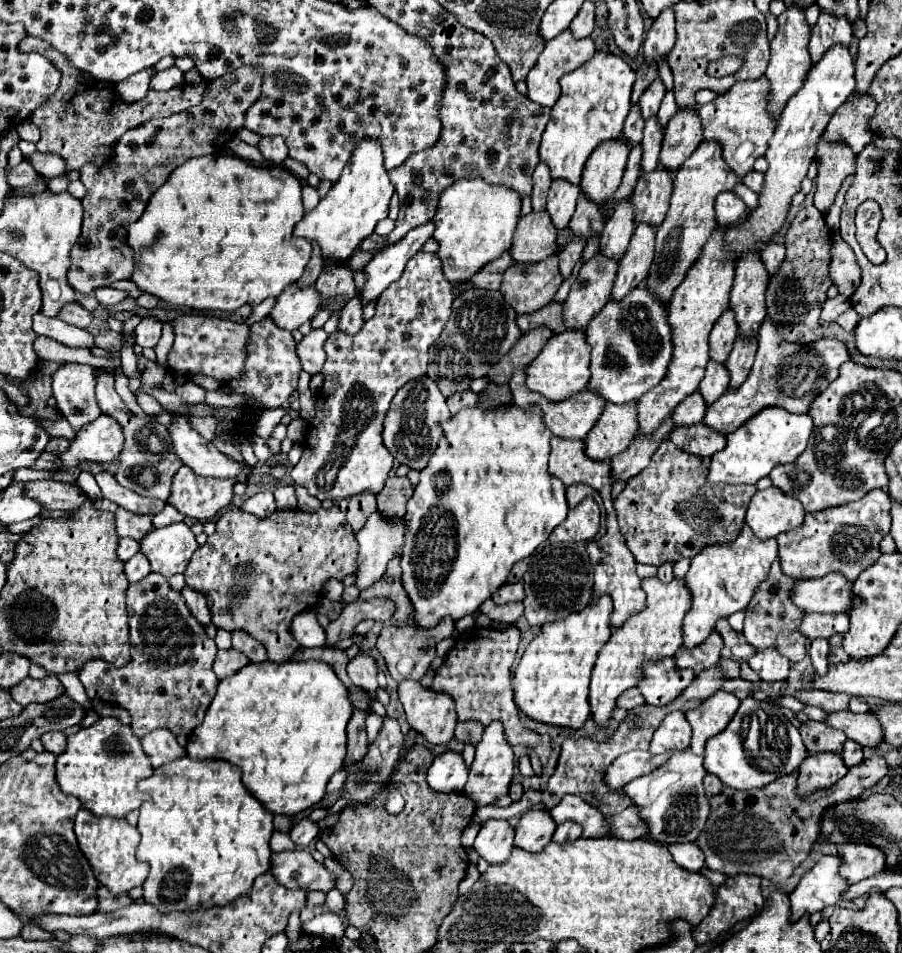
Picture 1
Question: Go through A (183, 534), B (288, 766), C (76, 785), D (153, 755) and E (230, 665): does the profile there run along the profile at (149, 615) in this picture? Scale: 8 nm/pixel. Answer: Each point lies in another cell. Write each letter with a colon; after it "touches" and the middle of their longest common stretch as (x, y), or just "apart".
A: touches (160, 574)
B: touches (206, 710)
C: touches (133, 732)
D: touches (159, 728)
E: touches (212, 665)

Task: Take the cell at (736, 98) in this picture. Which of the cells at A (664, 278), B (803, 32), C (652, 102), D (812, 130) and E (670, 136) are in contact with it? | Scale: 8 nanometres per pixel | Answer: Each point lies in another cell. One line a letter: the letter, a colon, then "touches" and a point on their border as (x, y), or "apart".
A: touches (723, 156)
B: touches (770, 96)
C: apart
D: touches (772, 136)
E: touches (701, 122)

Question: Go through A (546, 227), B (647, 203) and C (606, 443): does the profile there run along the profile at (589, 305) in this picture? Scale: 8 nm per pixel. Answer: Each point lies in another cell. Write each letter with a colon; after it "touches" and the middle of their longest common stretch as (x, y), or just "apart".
A: apart
B: apart
C: apart

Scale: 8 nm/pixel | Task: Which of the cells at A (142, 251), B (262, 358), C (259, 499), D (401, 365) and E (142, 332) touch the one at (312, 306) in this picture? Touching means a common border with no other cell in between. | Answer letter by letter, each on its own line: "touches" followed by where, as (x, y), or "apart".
A: touches (285, 287)
B: touches (279, 326)
C: apart
D: apart
E: apart

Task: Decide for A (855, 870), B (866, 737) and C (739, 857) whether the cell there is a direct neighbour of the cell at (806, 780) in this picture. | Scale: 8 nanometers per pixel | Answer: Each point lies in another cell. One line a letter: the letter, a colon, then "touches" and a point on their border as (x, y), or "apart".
A: apart
B: apart
C: touches (817, 789)

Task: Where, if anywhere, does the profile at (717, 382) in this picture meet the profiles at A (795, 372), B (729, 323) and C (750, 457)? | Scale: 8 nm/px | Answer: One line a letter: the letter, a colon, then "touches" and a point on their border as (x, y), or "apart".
A: touches (718, 395)
B: touches (717, 361)
C: apart

